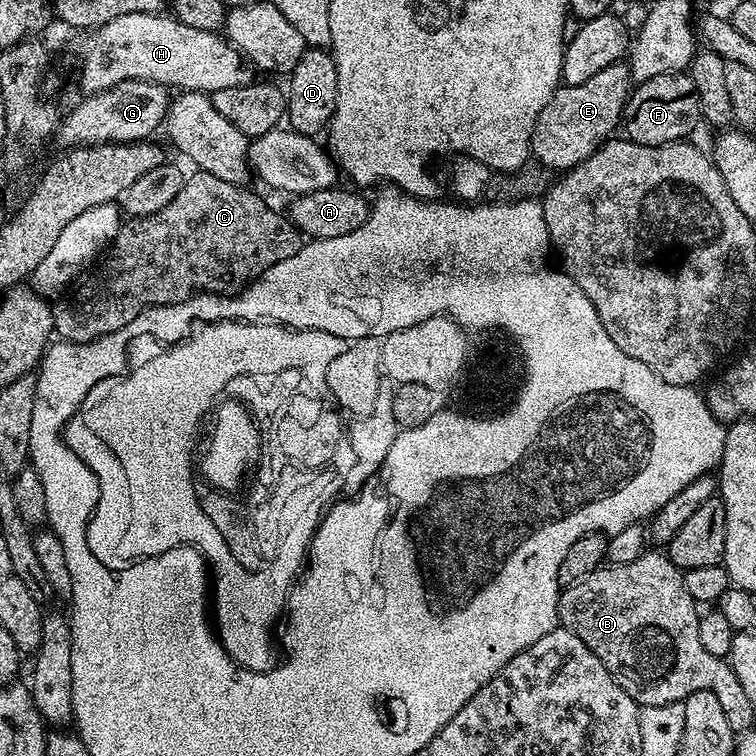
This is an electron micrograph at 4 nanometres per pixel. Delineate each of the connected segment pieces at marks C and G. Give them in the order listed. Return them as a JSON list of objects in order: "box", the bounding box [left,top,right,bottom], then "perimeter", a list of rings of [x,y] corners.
[{"box":[54,170,302,344],"perimeter":[[[199,170],[193,173],[193,176],[189,175],[185,179],[182,190],[178,190],[178,195],[167,206],[153,212],[151,219],[141,220],[132,229],[125,229],[108,263],[93,267],[67,293],[68,301],[54,312],[54,332],[61,341],[77,344],[89,336],[118,328],[141,305],[177,300],[188,295],[192,288],[223,288],[236,283],[249,285],[260,279],[266,270],[270,270],[270,266],[282,262],[282,258],[298,254],[302,234],[283,211],[275,212],[258,193],[251,192],[251,187],[222,182],[222,178],[214,178],[214,174]]]},{"box":[54,80,170,150],"perimeter":[[[127,80],[104,92],[93,92],[61,119],[54,137],[61,149],[67,150],[82,144],[126,144],[147,140],[156,127],[165,123],[170,103],[170,92],[163,84],[149,80]]]}]

